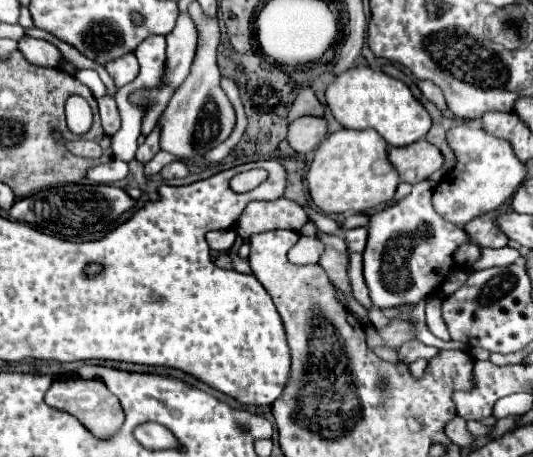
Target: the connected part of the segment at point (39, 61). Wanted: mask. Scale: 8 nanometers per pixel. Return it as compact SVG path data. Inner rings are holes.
M25 36L19 42L19 50L25 56L27 62L31 62L33 66L43 66L43 68L59 68L61 66L61 52L55 44L47 42L47 40L39 40L39 38L29 38Z

